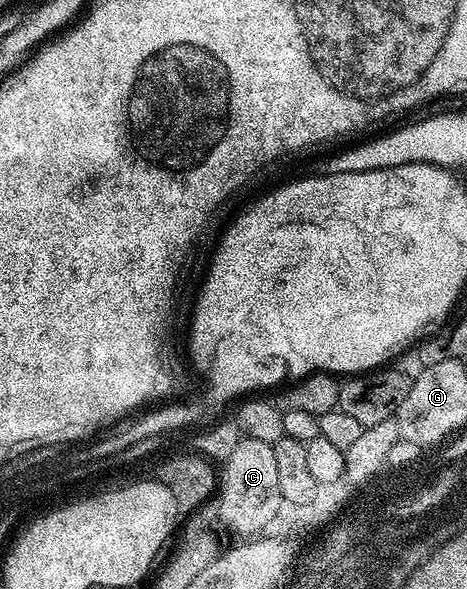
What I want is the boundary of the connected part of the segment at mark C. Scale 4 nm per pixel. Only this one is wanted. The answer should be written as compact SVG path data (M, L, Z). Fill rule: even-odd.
M241 438L231 456L223 461L219 468L219 496L221 492L221 501L217 508L221 511L221 520L234 532L239 538L253 538L256 532L265 532L268 529L272 519L275 518L275 512L278 510L282 498L279 494L279 474L275 463L275 450L272 444L267 442Z

